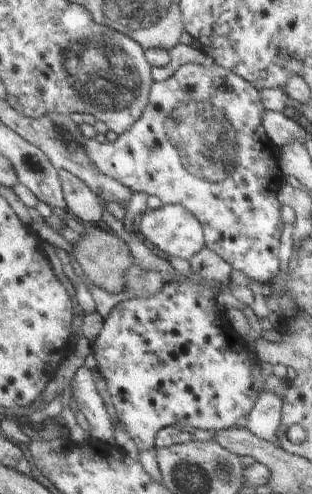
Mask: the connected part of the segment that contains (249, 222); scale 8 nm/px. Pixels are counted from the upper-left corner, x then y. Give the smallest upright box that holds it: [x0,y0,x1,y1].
[82,61,284,285]

